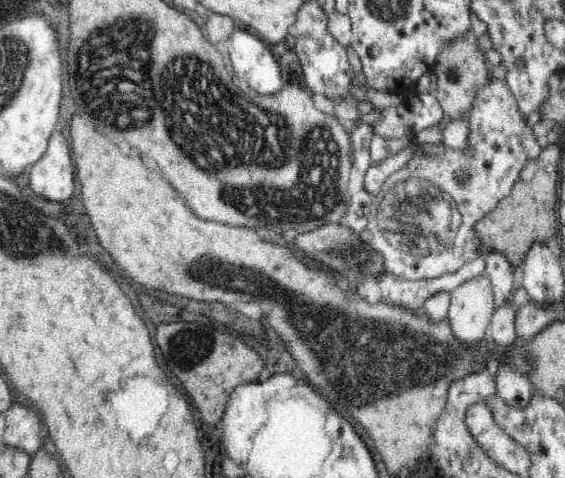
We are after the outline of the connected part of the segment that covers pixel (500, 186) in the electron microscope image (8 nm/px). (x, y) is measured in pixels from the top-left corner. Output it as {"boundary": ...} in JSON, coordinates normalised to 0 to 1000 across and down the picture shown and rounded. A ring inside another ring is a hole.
{"boundary":[[[888,167],[867,169],[848,186],[827,234],[827,255],[827,318],[796,312],[782,299],[743,301],[715,354],[687,366],[673,404],[658,414],[660,441],[651,454],[651,473],[635,494],[644,513],[658,521],[657,529],[680,540],[680,563],[687,573],[699,573],[706,582],[758,584],[828,563],[839,538],[855,521],[850,498],[839,490],[841,473],[904,406],[924,351],[959,316],[942,280],[942,266],[931,259],[931,249],[915,226],[910,197]],[[812,372],[825,372],[825,387],[811,379]]]}

